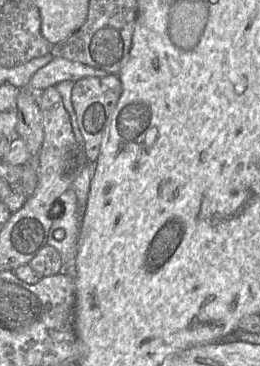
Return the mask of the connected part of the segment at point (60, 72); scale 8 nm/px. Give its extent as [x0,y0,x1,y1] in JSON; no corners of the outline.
[27,58,112,92]

